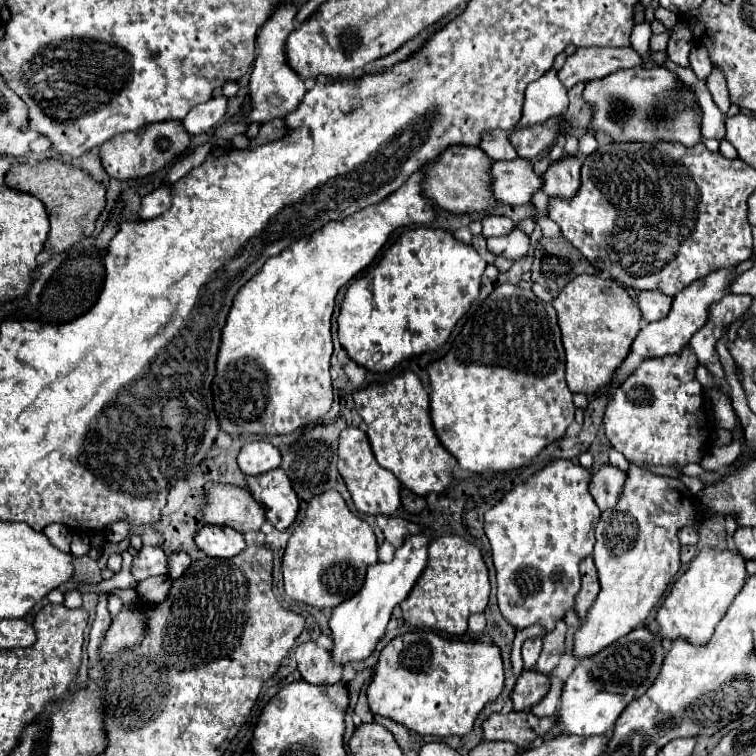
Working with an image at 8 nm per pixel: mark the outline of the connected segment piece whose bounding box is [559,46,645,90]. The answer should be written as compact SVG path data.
M591 46L591 48L577 48L573 56L569 56L559 70L559 80L561 84L571 90L573 86L603 78L607 74L613 74L621 68L635 68L643 66L643 58L639 52L635 52L631 46L623 48L601 48L601 46Z

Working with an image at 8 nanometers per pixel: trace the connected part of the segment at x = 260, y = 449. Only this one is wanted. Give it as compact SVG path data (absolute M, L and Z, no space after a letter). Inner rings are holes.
M257 440L257 442L249 442L241 448L241 452L237 456L237 464L243 474L255 476L255 474L263 474L273 468L279 468L281 454L267 440Z

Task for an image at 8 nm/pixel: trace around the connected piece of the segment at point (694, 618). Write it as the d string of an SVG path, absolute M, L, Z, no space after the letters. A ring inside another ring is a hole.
M703 548L689 568L675 580L663 606L657 610L657 622L663 638L691 638L693 644L705 644L719 620L725 616L733 598L741 592L747 578L745 558L737 550Z

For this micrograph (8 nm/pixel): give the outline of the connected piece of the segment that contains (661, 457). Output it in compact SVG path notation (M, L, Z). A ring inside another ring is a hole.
M685 348L681 354L645 360L611 396L605 408L605 434L615 450L629 462L689 464L699 462L705 448L703 388L695 378L697 356Z

